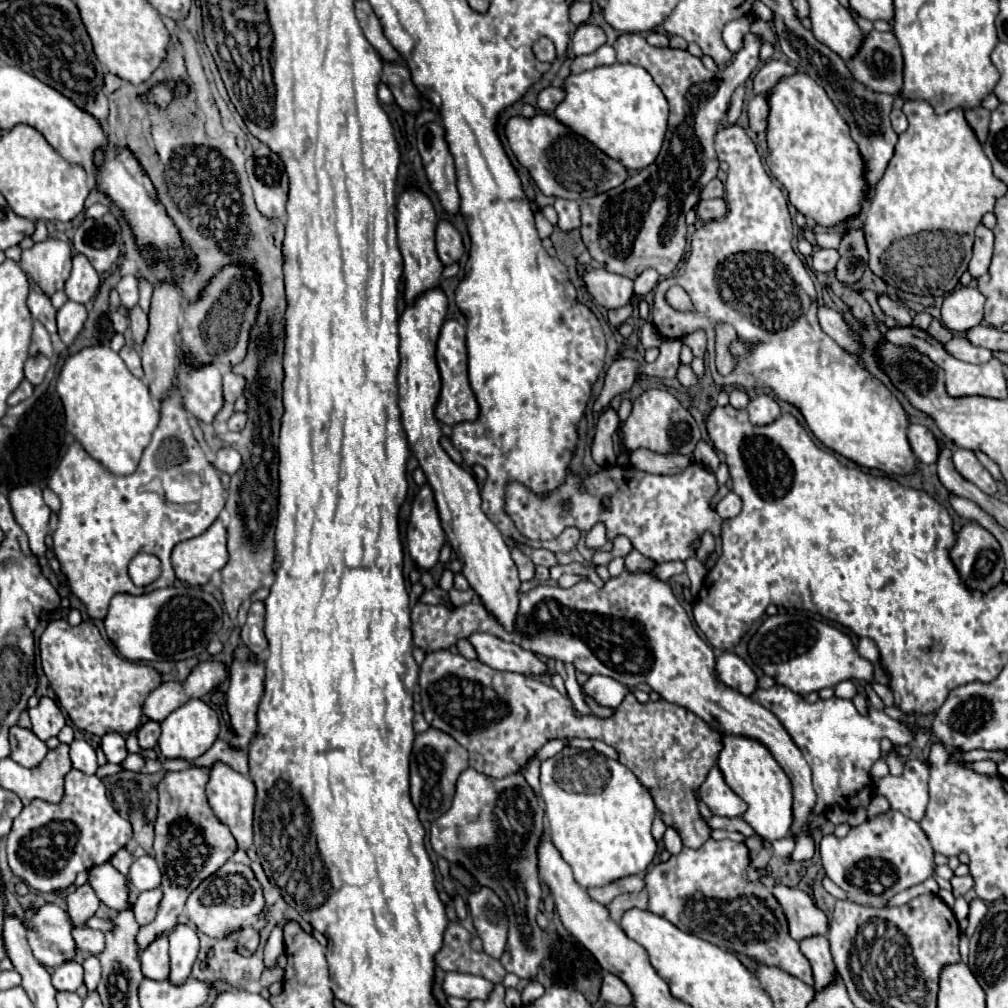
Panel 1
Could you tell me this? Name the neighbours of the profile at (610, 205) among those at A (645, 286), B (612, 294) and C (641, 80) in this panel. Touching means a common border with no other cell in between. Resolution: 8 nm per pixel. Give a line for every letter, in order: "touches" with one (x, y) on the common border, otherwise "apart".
A: touches (645, 269)
B: touches (614, 272)
C: touches (668, 108)

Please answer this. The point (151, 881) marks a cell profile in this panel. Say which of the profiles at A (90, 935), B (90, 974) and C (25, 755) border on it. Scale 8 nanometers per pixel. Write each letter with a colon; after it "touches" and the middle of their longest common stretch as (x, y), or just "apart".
A: apart
B: apart
C: apart

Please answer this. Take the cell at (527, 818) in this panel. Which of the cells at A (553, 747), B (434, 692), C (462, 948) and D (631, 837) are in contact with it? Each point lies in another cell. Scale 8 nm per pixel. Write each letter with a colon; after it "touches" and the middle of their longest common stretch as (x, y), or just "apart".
A: apart
B: touches (489, 775)
C: touches (503, 965)
D: touches (544, 810)

